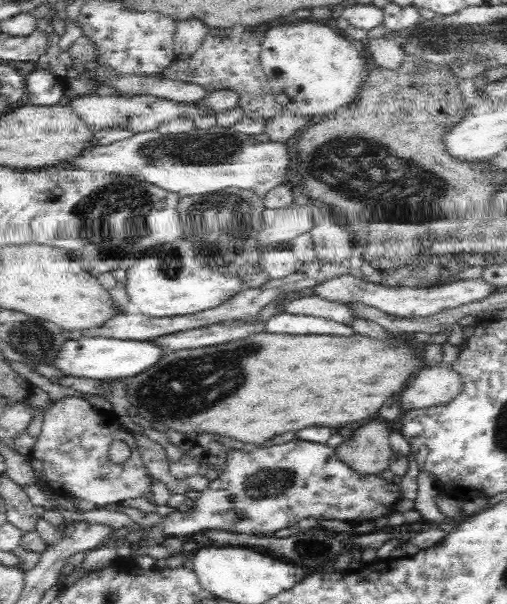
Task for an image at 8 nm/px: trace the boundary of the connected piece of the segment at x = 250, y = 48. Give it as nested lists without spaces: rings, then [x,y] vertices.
[[[241,29],[226,37],[207,34],[194,54],[185,61],[172,62],[161,74],[170,80],[196,85],[206,93],[216,90],[234,92],[238,95],[238,106],[244,111],[244,116],[270,120],[282,114],[284,109],[276,101],[267,76],[259,65],[261,39],[260,33]]]

